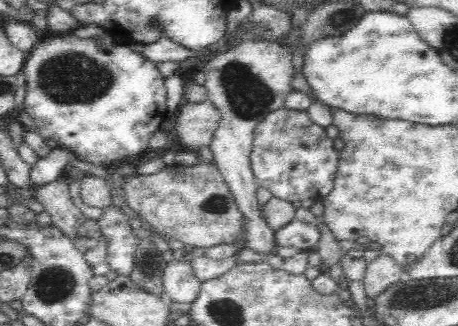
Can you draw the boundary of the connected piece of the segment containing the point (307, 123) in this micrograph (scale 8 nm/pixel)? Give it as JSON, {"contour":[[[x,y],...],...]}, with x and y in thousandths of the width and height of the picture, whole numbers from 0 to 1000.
{"contour":[[[616,328],[590,340],[559,387],[546,469],[552,546],[563,574],[592,589],[594,604],[611,607],[638,626],[655,626],[668,610],[705,613],[727,580],[738,525],[738,472],[727,423],[712,414],[710,393],[683,377],[668,340],[633,337]]]}

